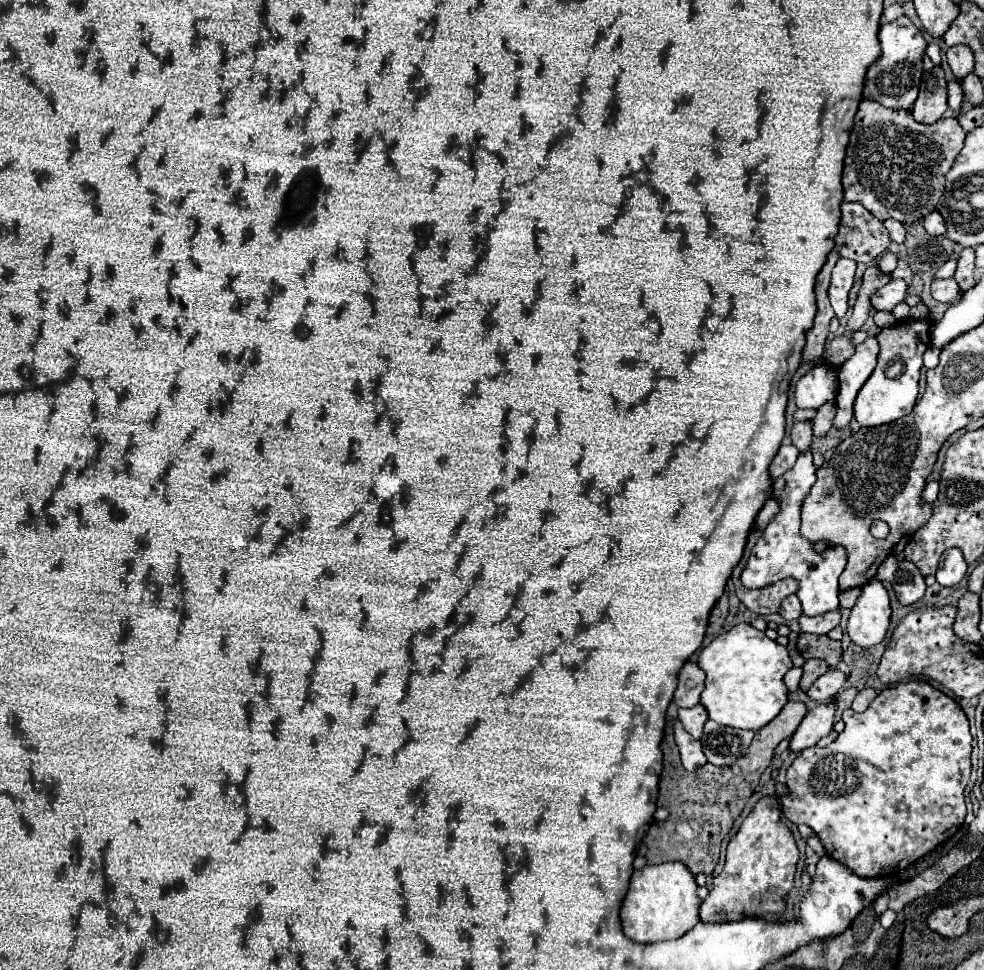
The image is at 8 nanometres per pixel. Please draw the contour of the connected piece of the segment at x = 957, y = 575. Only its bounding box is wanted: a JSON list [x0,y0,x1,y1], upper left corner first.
[935,548,967,586]

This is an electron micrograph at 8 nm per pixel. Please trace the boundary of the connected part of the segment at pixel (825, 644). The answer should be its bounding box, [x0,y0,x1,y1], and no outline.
[797,634,843,668]

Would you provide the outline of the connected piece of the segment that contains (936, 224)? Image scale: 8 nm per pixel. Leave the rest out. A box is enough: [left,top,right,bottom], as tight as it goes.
[923,210,945,236]

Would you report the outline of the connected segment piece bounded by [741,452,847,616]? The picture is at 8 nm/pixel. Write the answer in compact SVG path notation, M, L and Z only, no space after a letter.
M811 452L799 454L795 466L787 470L773 482L771 496L779 502L779 514L767 524L763 536L751 550L747 566L741 572L741 582L745 588L763 588L775 584L783 578L797 580L797 598L801 600L805 616L821 616L829 610L839 608L839 576L847 564L847 552L841 546L829 546L823 552L815 552L813 542L805 540L799 532L801 526L801 506L807 498L811 486L815 484L815 466Z

